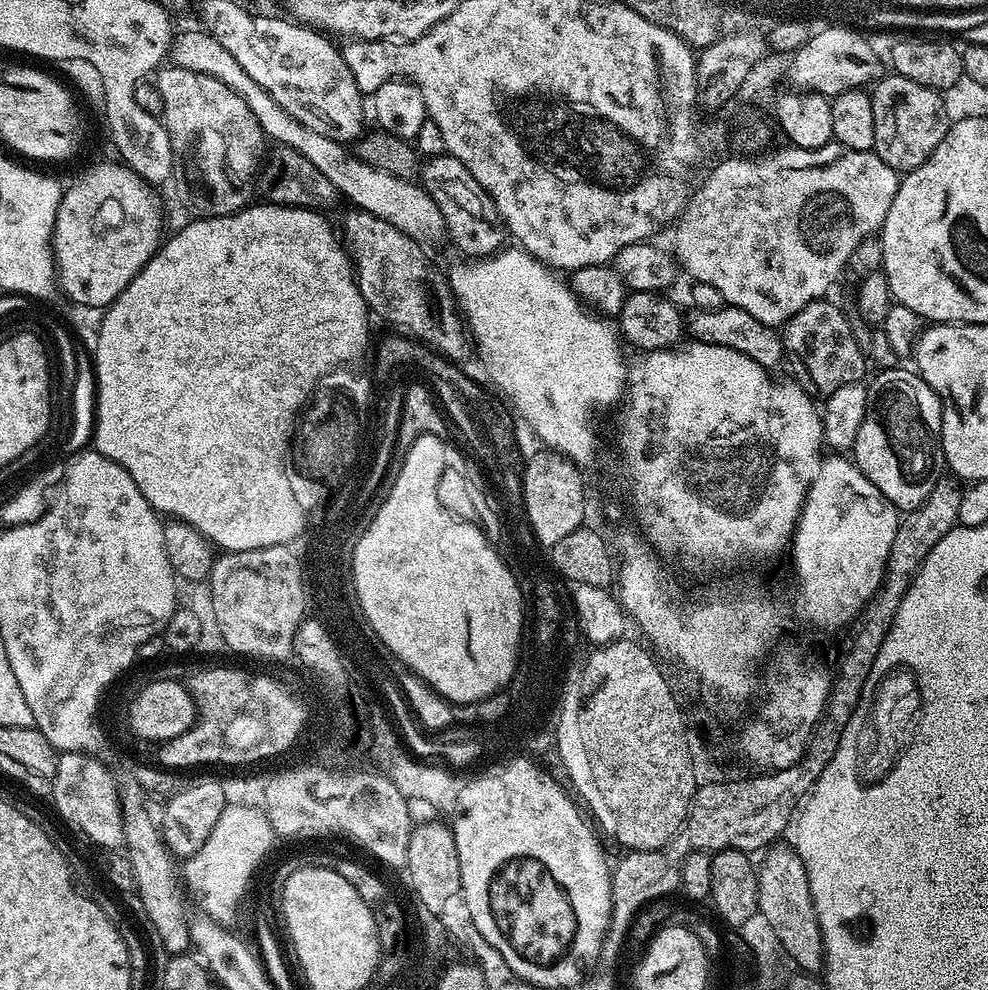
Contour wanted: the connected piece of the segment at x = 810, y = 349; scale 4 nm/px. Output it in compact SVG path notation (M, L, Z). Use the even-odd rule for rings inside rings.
M828 298L813 300L802 310L798 310L798 314L791 316L782 328L786 364L792 367L791 379L800 385L802 391L813 398L827 398L842 386L859 384L865 379L863 377L864 360L866 364L865 349L863 352L859 342L852 337L852 324L844 317L843 310L838 305L831 304L830 301L831 299Z

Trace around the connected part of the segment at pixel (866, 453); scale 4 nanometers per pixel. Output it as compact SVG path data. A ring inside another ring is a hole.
M903 366L885 368L875 373L872 384L867 385L868 401L865 406L865 416L858 427L856 443L851 449L854 463L860 473L896 507L901 513L913 512L926 502L930 490L940 483L946 472L944 451L942 450L942 401L936 391L920 377L919 372L909 370Z

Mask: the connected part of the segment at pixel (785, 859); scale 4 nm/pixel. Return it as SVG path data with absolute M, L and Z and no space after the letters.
M778 842L771 845L763 853L765 856L762 862L759 861L757 911L764 914L771 923L789 961L808 971L805 973L816 974L823 969L823 944L817 912L814 910L813 895L809 890L809 879L801 856L793 847L783 844Z

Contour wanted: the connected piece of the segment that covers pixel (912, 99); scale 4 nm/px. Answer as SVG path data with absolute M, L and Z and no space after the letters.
M895 74L881 75L871 85L870 95L874 106L872 151L898 174L907 174L922 166L922 162L934 154L934 146L942 142L950 123L943 95Z

